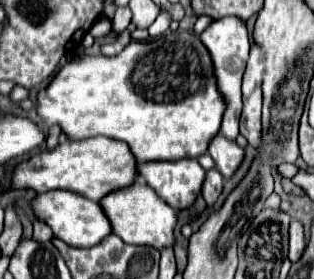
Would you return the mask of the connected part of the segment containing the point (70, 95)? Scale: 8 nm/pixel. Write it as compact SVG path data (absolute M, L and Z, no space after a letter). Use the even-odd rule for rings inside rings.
M166 30L160 38L146 42L132 40L118 56L80 56L68 62L46 90L38 94L36 110L46 124L60 124L70 140L106 136L130 146L138 162L198 158L208 150L210 140L220 132L220 120L226 108L224 96L216 90L212 58L200 44L198 34Z

